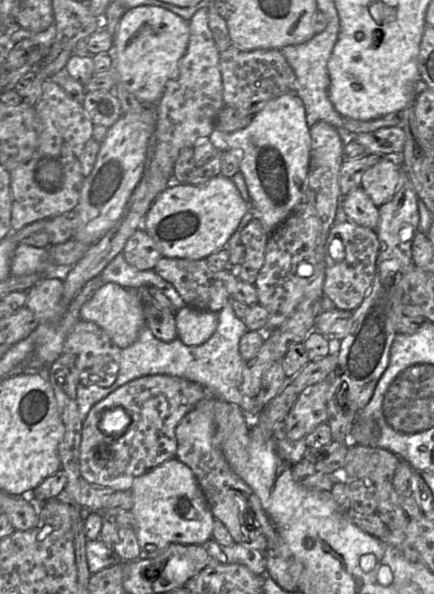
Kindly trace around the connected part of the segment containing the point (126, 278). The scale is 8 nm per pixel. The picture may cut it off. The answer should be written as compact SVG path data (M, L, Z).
M122 252L108 263L101 272L100 279L103 283L115 283L129 290L153 286L171 301L176 312L186 305L174 286L153 270L141 271L129 265Z

